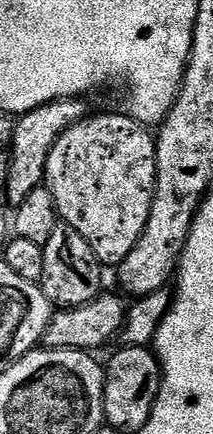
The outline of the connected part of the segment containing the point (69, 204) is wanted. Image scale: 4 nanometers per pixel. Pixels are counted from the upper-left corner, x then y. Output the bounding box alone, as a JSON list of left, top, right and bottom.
[44,112,158,266]

